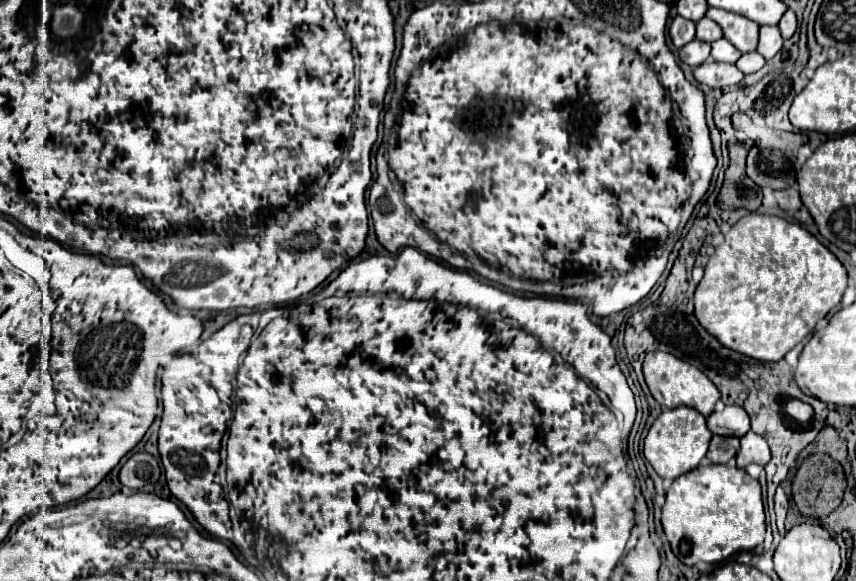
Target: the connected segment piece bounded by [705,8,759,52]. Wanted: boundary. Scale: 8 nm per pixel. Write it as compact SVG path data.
M709 8L705 16L721 26L723 38L729 40L737 50L741 50L741 52L755 50L755 38L759 34L759 26L755 22L751 22L749 18L743 18L739 14L719 10L719 8Z

